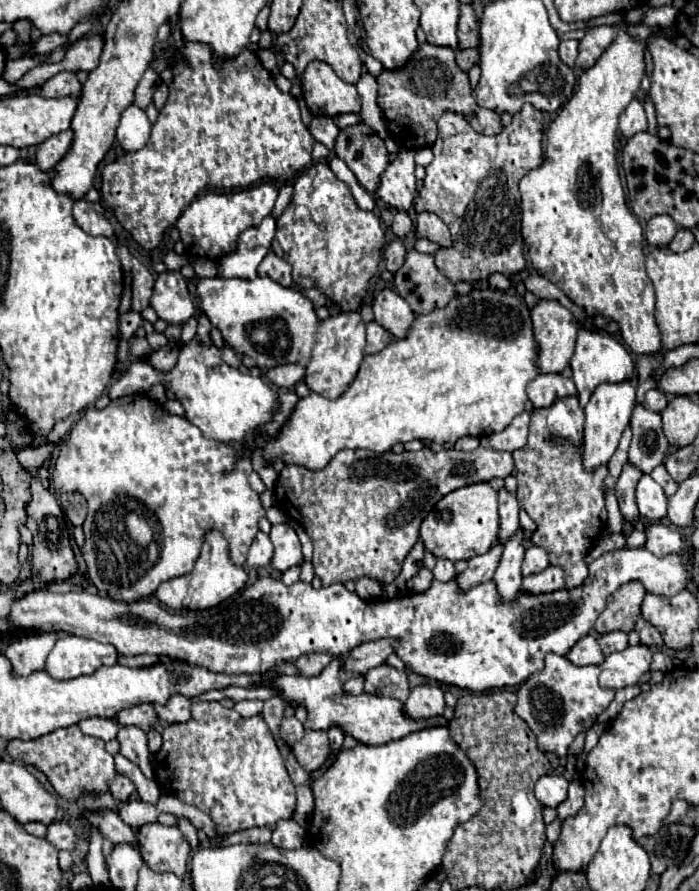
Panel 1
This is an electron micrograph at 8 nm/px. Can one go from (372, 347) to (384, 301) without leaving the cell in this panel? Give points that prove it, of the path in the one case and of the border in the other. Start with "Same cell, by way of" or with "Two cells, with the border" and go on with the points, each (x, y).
Two cells, with the border (374, 320), (377, 323), (379, 323), (379, 325), (385, 327), (387, 331), (390, 331), (394, 335), (394, 338)

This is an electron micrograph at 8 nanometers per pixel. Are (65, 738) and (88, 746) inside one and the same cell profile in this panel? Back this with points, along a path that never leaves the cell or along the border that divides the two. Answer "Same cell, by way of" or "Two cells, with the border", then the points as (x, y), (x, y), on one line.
Same cell, by way of (76, 741)

